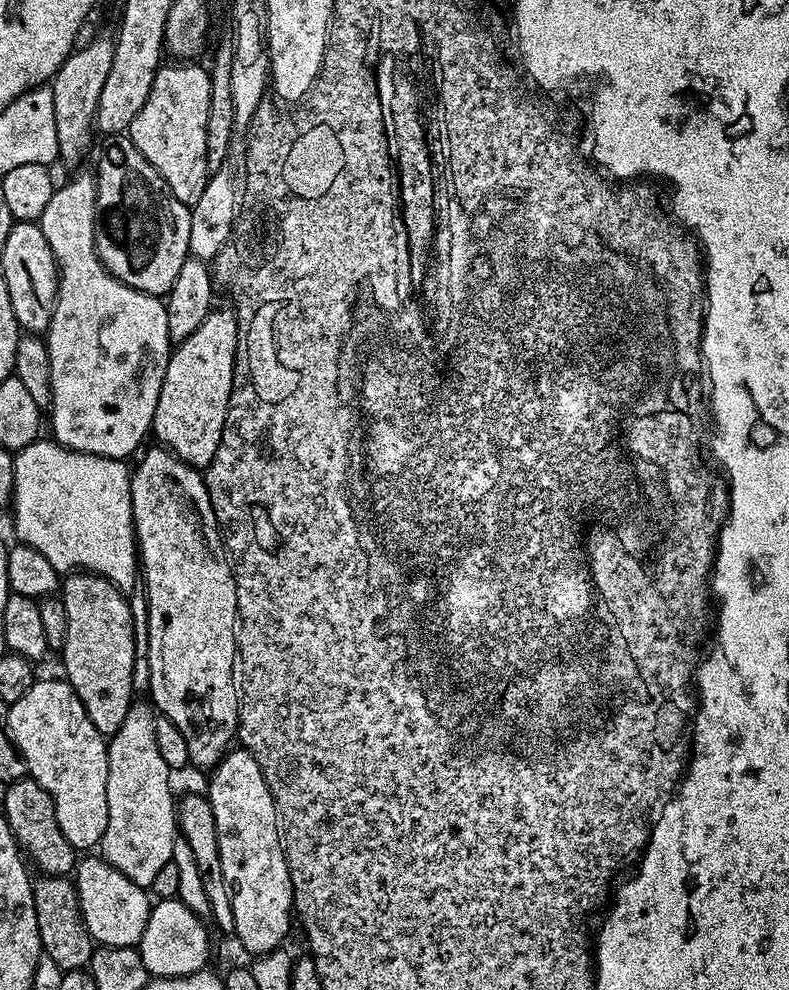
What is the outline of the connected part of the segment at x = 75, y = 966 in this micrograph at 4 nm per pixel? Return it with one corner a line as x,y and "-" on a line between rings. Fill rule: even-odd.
41,875
32,885
34,910
38,914
38,934
43,955
57,963
62,972
87,969
92,961
94,941
86,930
78,906
76,885
68,876
-
40,879
40,880
39,880

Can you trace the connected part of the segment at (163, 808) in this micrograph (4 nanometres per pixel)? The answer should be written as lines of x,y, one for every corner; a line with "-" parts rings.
133,702
122,726
107,741
108,745
108,773
106,774
106,830
98,840
99,855
110,866
114,866
130,882
138,887
148,890
157,877
158,870
167,863
172,862
174,842
178,838
178,825
176,822
177,801
172,800
172,784
168,781
170,770
162,754
158,750
158,738
154,738
157,713
151,703

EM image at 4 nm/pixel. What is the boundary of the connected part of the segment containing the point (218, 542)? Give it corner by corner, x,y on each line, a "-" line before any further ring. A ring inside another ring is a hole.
155,447
134,468
130,486
138,568
149,606
148,692
155,711
182,730
189,765
193,769
211,770
233,747
240,726
236,574
225,549
222,529
216,522
203,475
191,464
172,455
167,448

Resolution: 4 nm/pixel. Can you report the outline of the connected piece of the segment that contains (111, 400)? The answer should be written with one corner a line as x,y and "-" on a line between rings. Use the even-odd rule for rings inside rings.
95,175
76,176
69,184
64,184
53,191
50,202
46,202
46,210
38,221
42,234
46,234
46,242
50,242
50,250
56,259
58,269
58,283
56,285
56,303
52,305
52,317
46,329
46,343
48,357
50,358
50,390
52,391
52,432
57,444
70,450
78,450
95,456
105,456
115,460
124,460
139,446
152,431
152,419
154,410
158,406
158,394
162,390
162,382
166,374
168,357
174,351
174,345
170,338
170,326
166,326
166,314
168,309
165,301
158,296
151,296
142,290
134,290
126,286
118,278
114,278
104,269
100,260
100,253
96,250
96,178

